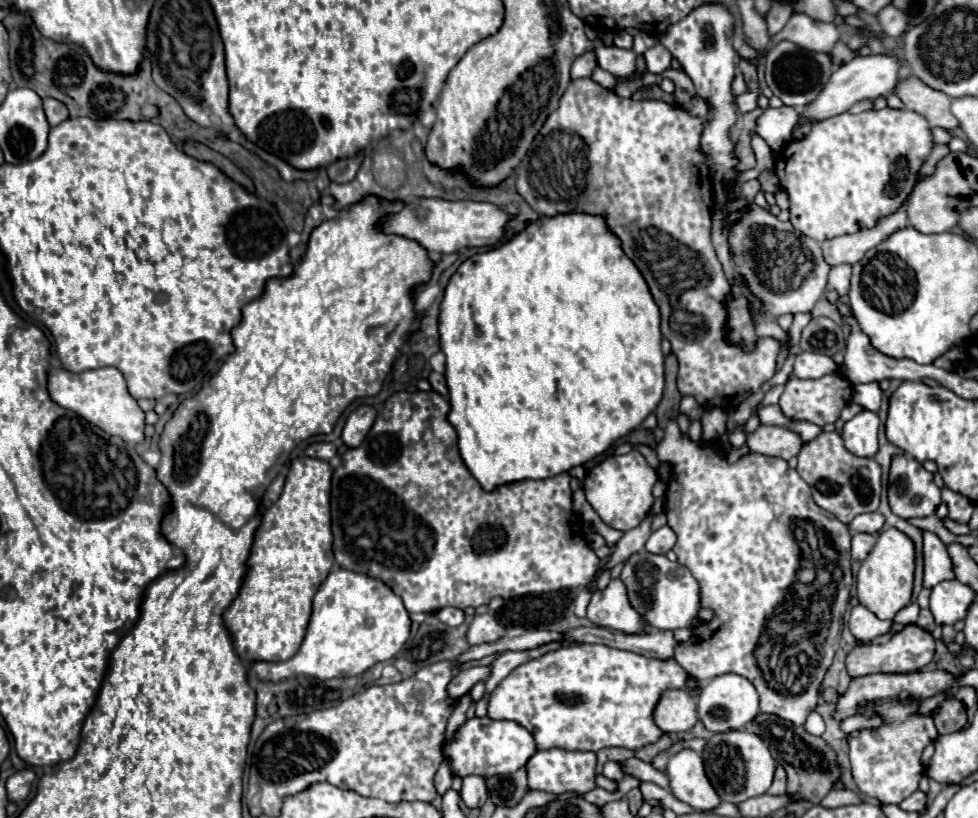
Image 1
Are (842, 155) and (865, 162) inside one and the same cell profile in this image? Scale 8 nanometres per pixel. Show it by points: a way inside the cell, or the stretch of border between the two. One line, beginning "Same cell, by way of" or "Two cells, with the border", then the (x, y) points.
Same cell, by way of (862, 166)

